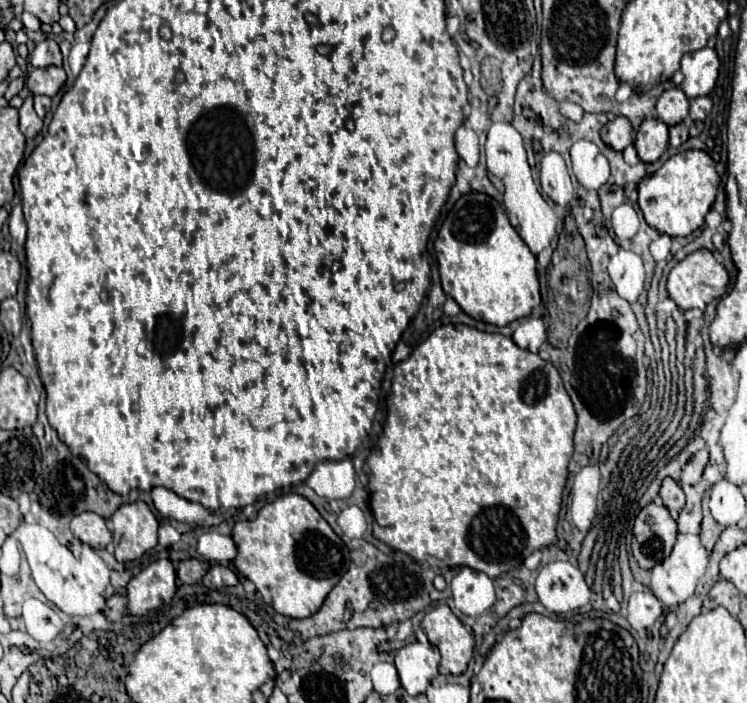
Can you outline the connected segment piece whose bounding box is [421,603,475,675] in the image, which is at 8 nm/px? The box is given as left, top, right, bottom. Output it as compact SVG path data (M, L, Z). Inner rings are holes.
M445 603L425 613L421 629L439 649L441 667L451 675L465 673L473 657L473 633L465 629L465 625L453 615L453 611Z

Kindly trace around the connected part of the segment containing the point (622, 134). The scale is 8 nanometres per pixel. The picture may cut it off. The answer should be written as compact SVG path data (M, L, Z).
M615 117L603 127L601 139L613 151L623 151L627 145L633 143L633 127L625 117Z

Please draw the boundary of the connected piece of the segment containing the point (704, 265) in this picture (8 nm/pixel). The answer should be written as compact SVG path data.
M699 249L691 255L687 255L683 261L679 261L667 279L667 291L669 297L683 309L705 309L713 299L721 297L729 285L729 273L727 269L715 259L715 255L709 249Z

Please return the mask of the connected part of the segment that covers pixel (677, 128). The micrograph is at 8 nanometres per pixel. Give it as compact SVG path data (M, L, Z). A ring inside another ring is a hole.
M685 123L669 127L669 145L671 145L671 147L679 147L679 145L685 143L687 139L689 139L689 129L687 129Z

